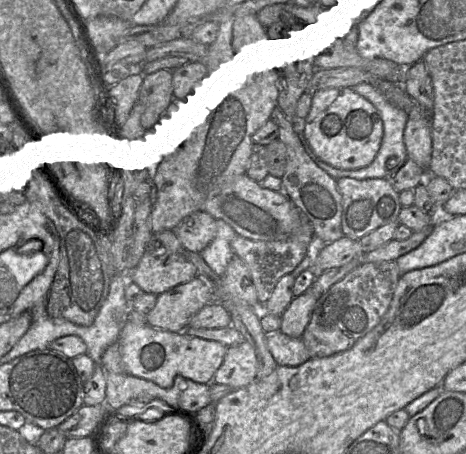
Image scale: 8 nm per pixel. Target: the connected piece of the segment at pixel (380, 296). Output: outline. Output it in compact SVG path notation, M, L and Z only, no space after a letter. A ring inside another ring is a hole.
M395 261L368 262L333 284L317 300L301 337L311 357L327 357L348 350L376 327L389 309L400 276Z

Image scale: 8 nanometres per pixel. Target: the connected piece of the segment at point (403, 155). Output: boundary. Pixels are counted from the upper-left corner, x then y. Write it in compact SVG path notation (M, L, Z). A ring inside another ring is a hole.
M360 83L354 85L352 88L355 92L366 98L376 107L383 121L383 137L381 145L372 163L364 168L356 170L338 169L329 165L328 163L321 160L318 156L316 156L305 138L304 138L305 141L302 141L302 143L305 147L305 150L307 151L309 156L314 160L314 162L320 168L328 172L336 180L341 177L350 177L358 180L369 179L369 178L384 178L389 172L389 169L395 169L396 166L401 166L404 163L404 161L408 159L406 147L403 140L403 133L408 115L404 110L389 103L386 100L386 98L383 96L383 94L375 87L375 85L371 83Z

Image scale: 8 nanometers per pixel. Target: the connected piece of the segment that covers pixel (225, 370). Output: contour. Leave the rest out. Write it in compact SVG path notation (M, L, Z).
M245 340L227 348L223 363L216 371L213 382L239 389L256 380L257 370L258 361L255 350Z

